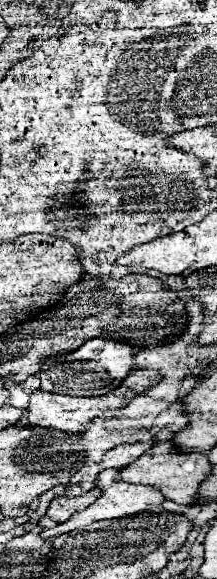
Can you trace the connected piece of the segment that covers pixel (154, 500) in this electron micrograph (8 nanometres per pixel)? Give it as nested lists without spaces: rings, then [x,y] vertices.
[[[105,469],[99,473],[97,477],[97,487],[101,489],[101,497],[89,505],[87,509],[83,509],[81,513],[75,513],[69,521],[63,521],[63,523],[55,523],[55,527],[41,527],[41,535],[47,537],[47,539],[53,539],[61,533],[67,533],[67,531],[73,531],[73,529],[79,529],[79,527],[85,527],[93,521],[101,521],[101,519],[115,519],[115,517],[125,517],[125,515],[135,515],[135,513],[141,513],[145,511],[145,507],[149,505],[159,505],[165,497],[161,495],[159,489],[155,487],[147,487],[147,485],[131,485],[131,483],[123,483],[117,479],[117,469]]]

